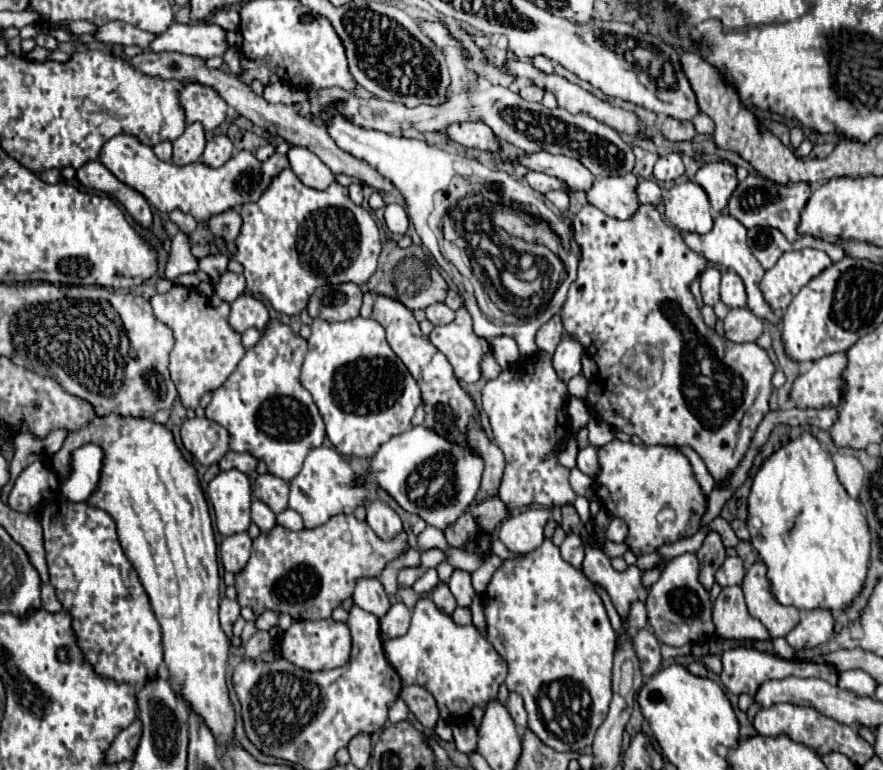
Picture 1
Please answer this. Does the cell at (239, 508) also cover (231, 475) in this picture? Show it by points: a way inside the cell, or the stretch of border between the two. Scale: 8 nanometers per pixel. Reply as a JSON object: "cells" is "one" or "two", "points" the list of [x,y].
{"cells":"one","points":[[236,493]]}

